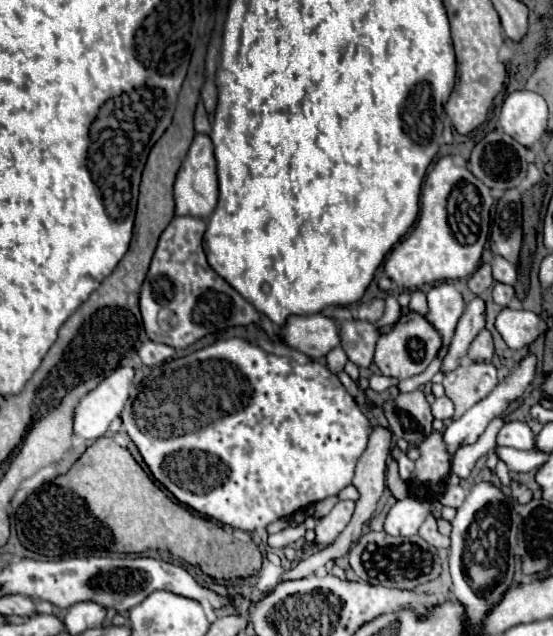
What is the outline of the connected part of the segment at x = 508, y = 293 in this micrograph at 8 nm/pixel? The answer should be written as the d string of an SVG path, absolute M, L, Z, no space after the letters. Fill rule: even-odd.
M495 283L495 289L493 289L493 301L501 307L507 307L515 297L515 291L513 287L509 285L503 285L503 283Z

